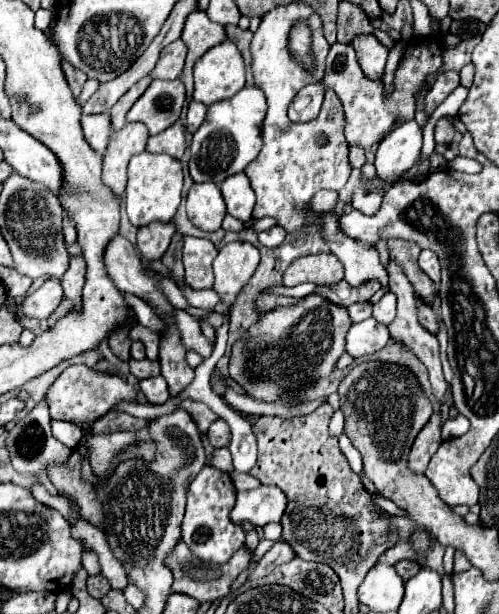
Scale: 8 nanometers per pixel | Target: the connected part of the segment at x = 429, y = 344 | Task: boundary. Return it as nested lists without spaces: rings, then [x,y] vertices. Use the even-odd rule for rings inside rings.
[[[391,260],[389,264],[389,290],[397,294],[397,316],[395,320],[389,324],[389,332],[393,340],[401,340],[409,350],[413,350],[413,354],[427,366],[429,370],[429,380],[431,380],[431,388],[433,388],[433,396],[437,398],[439,404],[447,404],[449,408],[453,408],[453,394],[451,394],[451,386],[445,382],[443,372],[441,372],[441,360],[439,360],[439,342],[437,338],[427,332],[419,320],[417,320],[417,312],[415,312],[415,290],[409,284],[409,280],[405,278],[405,274],[401,272],[401,268]]]

